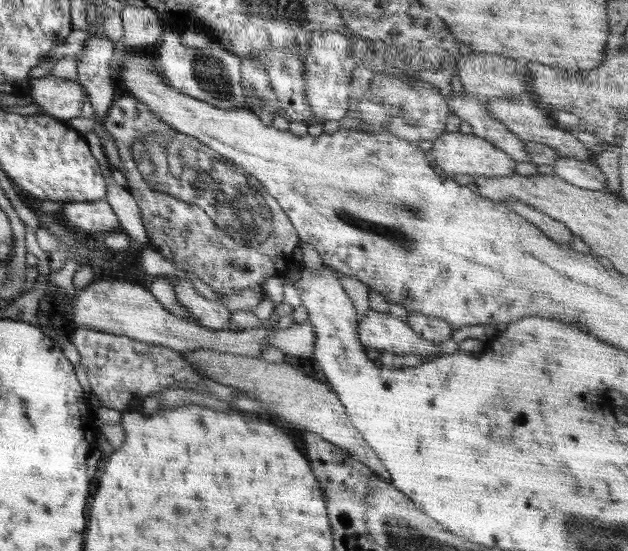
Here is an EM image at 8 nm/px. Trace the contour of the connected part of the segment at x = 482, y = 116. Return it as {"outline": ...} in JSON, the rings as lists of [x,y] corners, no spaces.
{"outline":[[[469,96],[446,97],[449,112],[459,116],[472,126],[472,134],[485,139],[516,162],[530,163],[528,152],[524,150],[524,141],[517,138],[505,124],[492,117],[476,98]]]}

